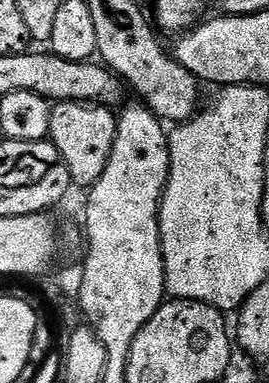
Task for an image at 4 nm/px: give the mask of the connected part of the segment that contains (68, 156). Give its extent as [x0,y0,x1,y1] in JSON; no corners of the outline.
[50,102,118,188]

